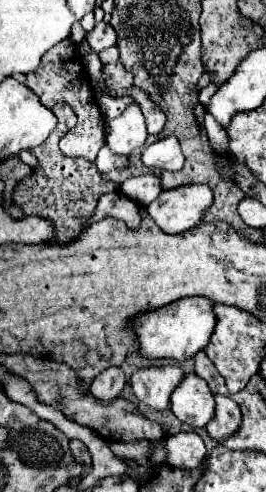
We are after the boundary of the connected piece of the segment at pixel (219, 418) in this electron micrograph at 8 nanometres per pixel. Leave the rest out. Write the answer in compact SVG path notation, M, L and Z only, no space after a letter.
M215 396L215 402L217 402L217 412L211 424L207 424L207 432L215 442L219 442L219 440L227 440L227 436L231 436L235 428L239 428L241 410L235 402L231 402L225 396Z

